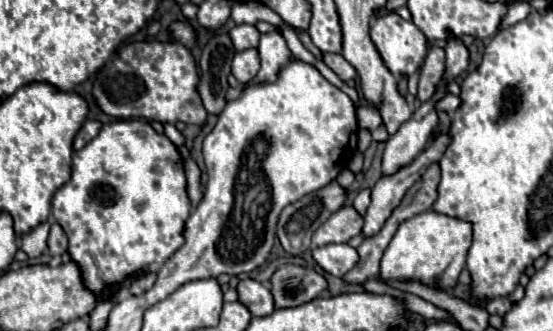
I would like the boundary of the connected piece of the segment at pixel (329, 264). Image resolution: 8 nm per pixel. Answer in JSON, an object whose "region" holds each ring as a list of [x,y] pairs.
{"region":[[[336,244],[336,246],[320,246],[312,250],[312,260],[332,276],[342,278],[354,264],[358,262],[358,252],[350,248],[348,244]]]}

